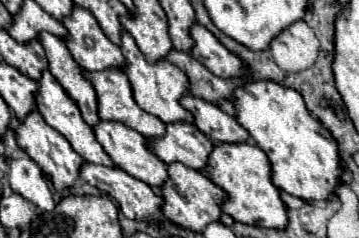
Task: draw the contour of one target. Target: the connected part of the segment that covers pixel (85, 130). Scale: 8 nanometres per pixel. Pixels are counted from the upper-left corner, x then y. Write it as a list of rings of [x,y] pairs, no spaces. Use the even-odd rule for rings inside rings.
[[[44,70],[40,80],[38,80],[38,92],[36,92],[36,110],[44,116],[46,124],[50,124],[54,130],[58,130],[68,142],[70,146],[88,162],[92,164],[104,164],[104,166],[114,166],[110,162],[110,158],[106,158],[106,152],[102,150],[102,146],[98,146],[92,128],[82,120],[78,106],[74,104],[72,98],[68,98],[68,94],[62,90],[62,86],[58,86],[56,78],[50,74],[50,70]]]

